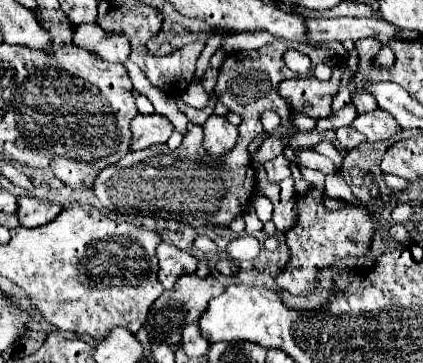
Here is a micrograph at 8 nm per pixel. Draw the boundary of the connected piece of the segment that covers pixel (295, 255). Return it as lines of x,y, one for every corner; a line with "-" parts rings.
309,189
305,195
297,195
297,221
285,233
285,243
289,247
289,261
313,261
315,265
325,263
331,267
337,259
343,257
367,257
371,239
377,229
377,219
365,209
343,203
343,209
329,211
325,209
325,191

